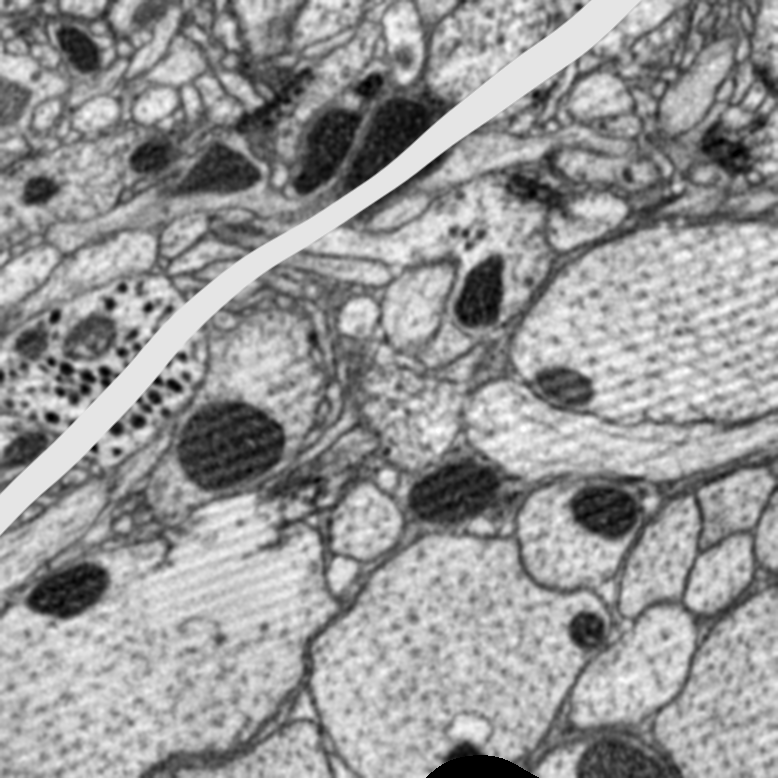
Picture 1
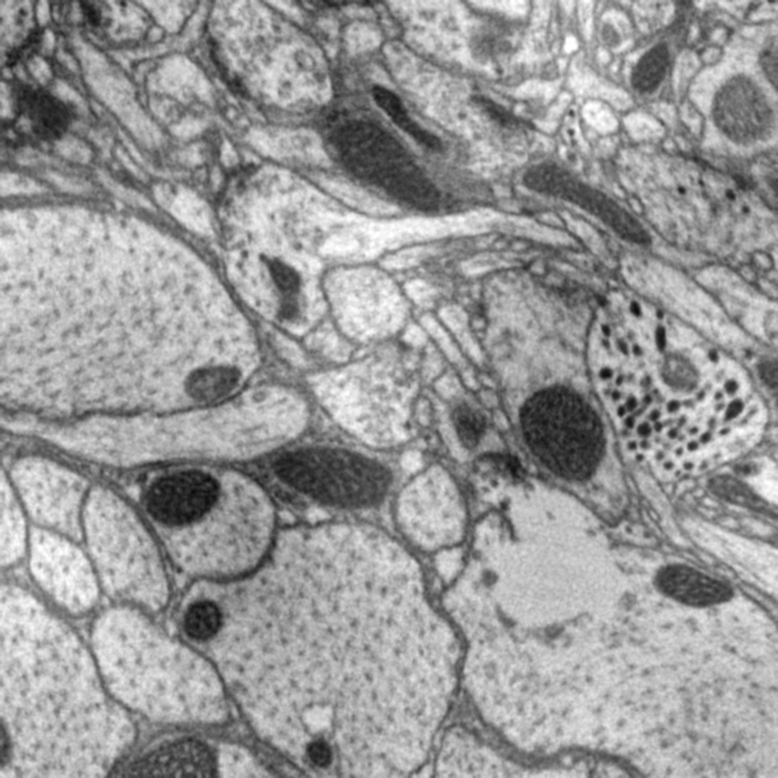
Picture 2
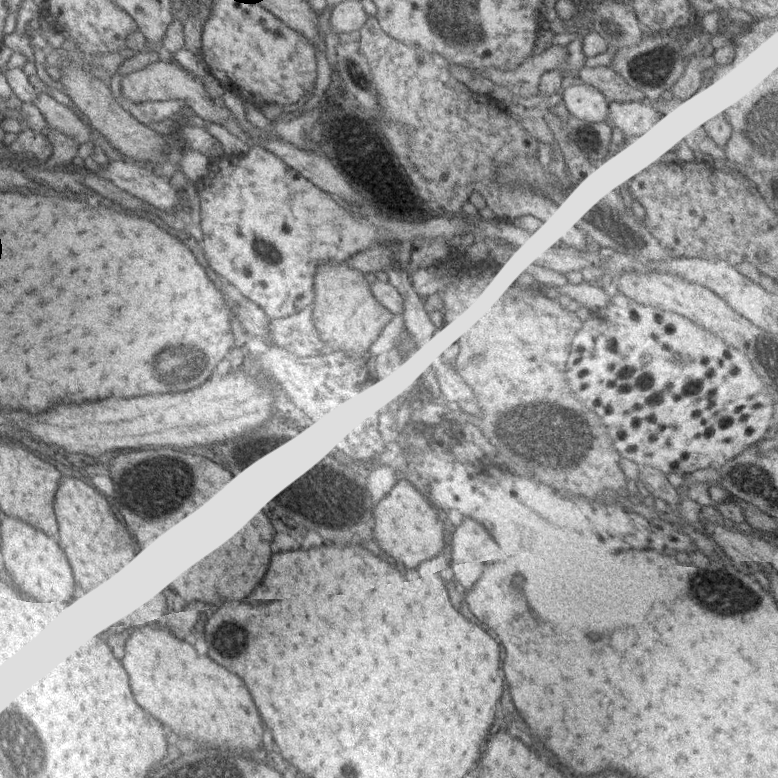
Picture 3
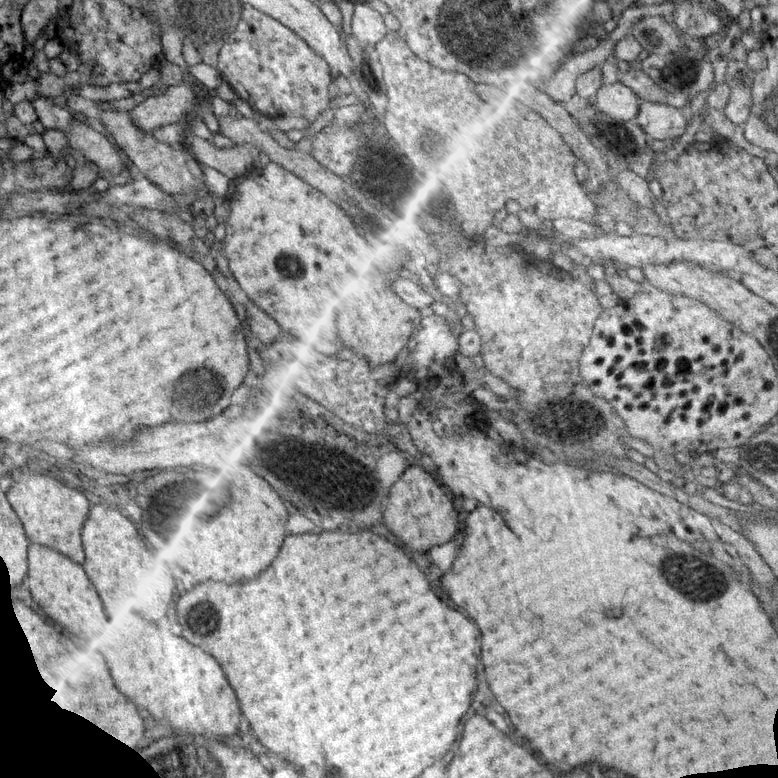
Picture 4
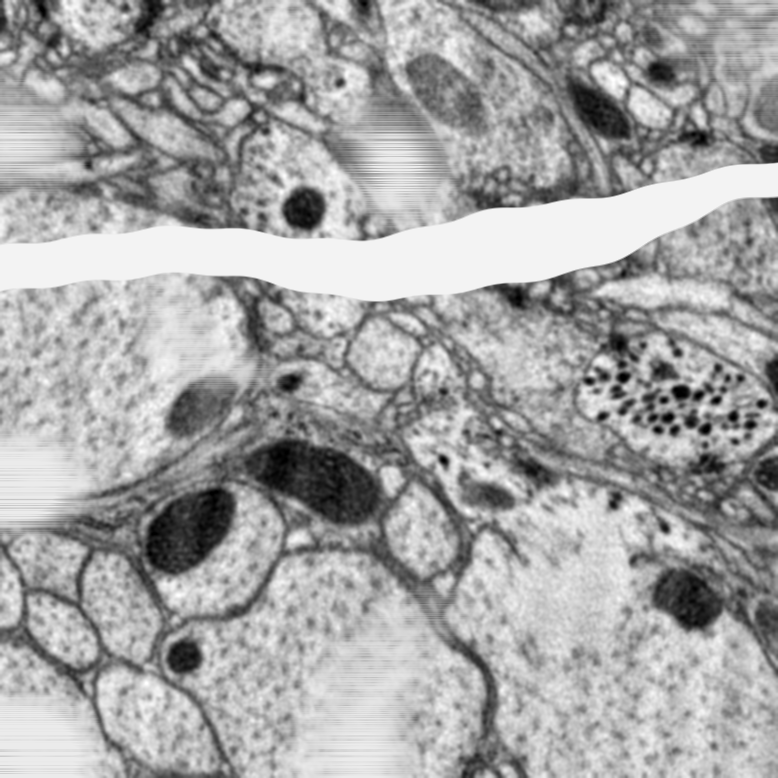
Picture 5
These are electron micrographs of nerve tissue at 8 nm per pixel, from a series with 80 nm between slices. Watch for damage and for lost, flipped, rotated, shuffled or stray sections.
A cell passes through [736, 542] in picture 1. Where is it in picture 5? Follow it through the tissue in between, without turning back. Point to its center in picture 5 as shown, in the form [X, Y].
[56, 624]

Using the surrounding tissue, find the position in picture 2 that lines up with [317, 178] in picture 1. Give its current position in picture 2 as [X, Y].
[461, 183]

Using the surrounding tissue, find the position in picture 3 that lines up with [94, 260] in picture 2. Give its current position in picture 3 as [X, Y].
[48, 238]

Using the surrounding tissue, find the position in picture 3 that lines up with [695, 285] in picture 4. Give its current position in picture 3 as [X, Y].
[681, 303]

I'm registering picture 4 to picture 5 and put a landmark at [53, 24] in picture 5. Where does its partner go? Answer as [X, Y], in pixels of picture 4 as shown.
[69, 60]

